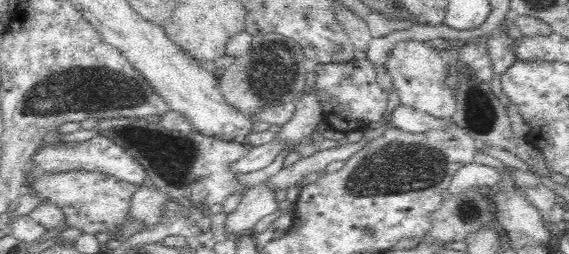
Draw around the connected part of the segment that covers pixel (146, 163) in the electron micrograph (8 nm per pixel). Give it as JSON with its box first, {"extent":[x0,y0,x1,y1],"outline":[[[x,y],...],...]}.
{"extent":[95,118,250,209],"outline":[[[115,118],[100,120],[95,129],[98,131],[98,136],[108,137],[117,145],[127,149],[127,153],[140,162],[146,176],[155,184],[157,189],[168,194],[170,198],[190,200],[192,204],[200,204],[200,206],[209,209],[215,204],[224,204],[224,201],[231,195],[239,193],[244,197],[249,191],[246,185],[236,179],[240,173],[235,173],[232,170],[233,164],[249,153],[250,147],[247,145],[210,138],[195,131],[188,135],[178,135],[178,132],[168,130],[160,126],[160,123],[149,119]]]}

